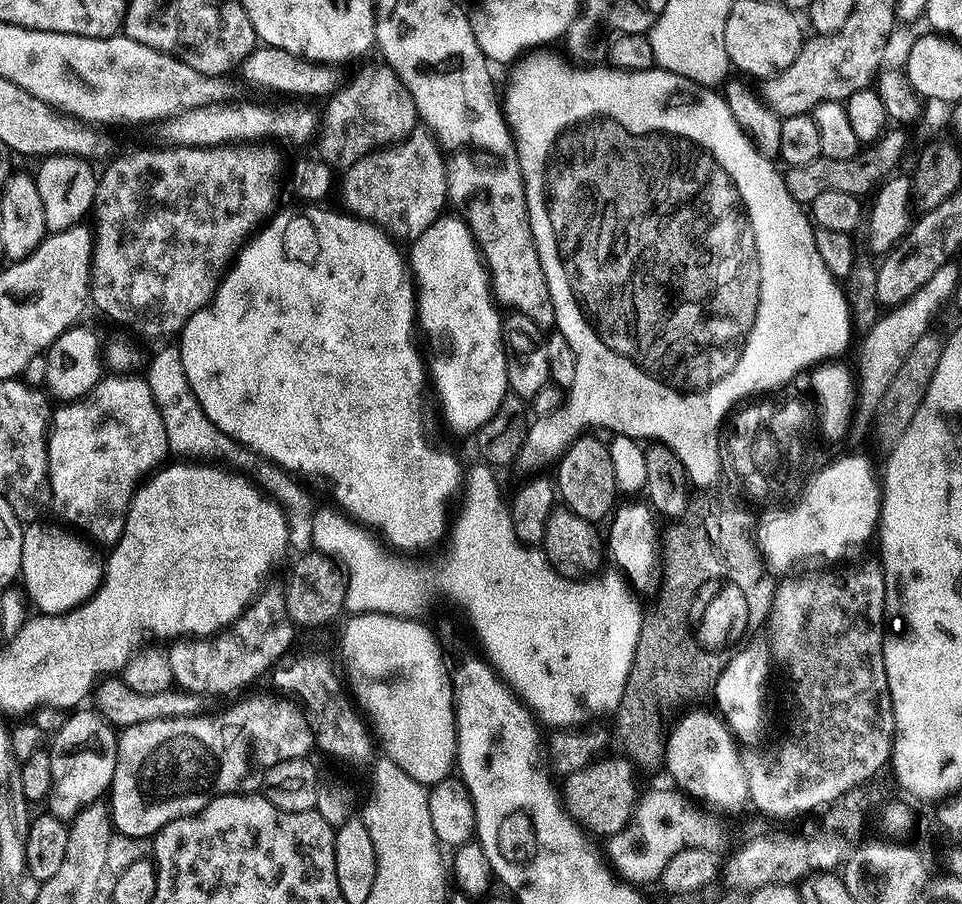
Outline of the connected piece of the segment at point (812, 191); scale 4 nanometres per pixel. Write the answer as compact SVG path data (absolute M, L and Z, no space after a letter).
M900 126L889 127L876 143L867 145L849 160L821 158L801 168L785 171L784 181L790 194L802 206L811 206L814 198L818 198L818 194L826 194L826 190L839 190L841 194L854 194L861 198L871 197L897 171L895 168L908 148L908 136L903 130Z

